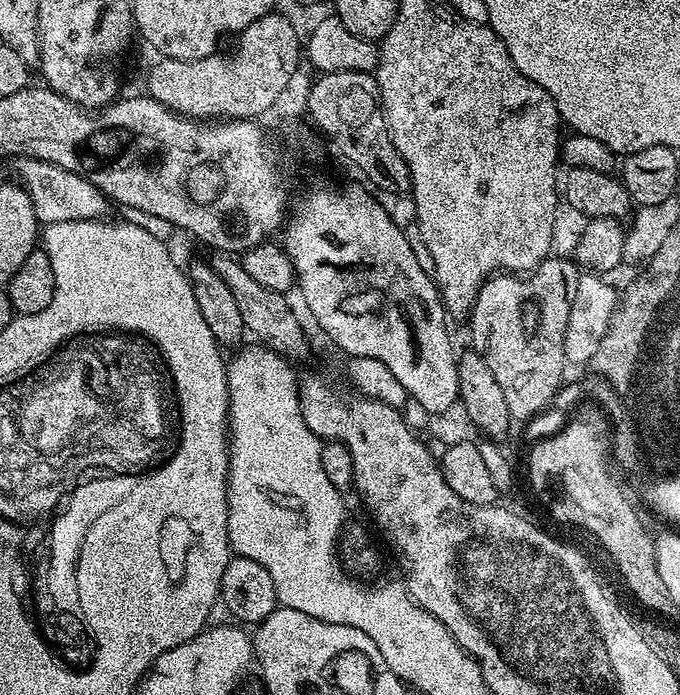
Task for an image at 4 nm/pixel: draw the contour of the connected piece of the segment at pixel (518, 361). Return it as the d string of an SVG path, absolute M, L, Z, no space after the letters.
M550 256L526 275L497 273L485 280L468 315L471 347L493 371L505 395L513 421L526 422L549 407L558 392L559 377L566 370L565 336L572 296L580 277L579 267L565 257Z

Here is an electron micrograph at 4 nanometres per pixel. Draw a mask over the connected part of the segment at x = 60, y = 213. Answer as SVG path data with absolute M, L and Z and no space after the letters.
M20 158L15 161L15 179L23 184L24 189L36 207L36 218L41 225L54 222L70 222L71 220L98 220L109 215L110 201L101 194L98 186L94 186L84 176L74 174L70 170L62 170L62 166L51 164L45 160Z

